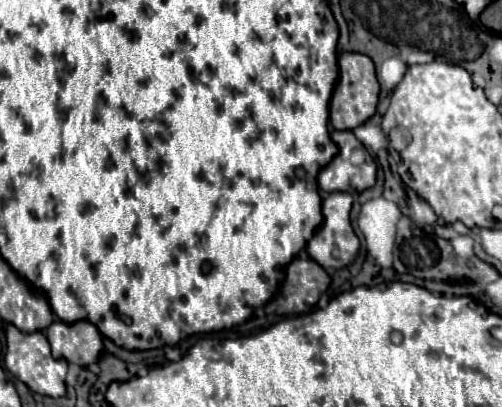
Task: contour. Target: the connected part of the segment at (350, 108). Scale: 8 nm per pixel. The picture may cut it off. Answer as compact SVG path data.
M341 53L339 55L339 79L329 103L329 121L335 129L355 129L365 123L377 107L379 83L375 77L373 61L361 53Z

